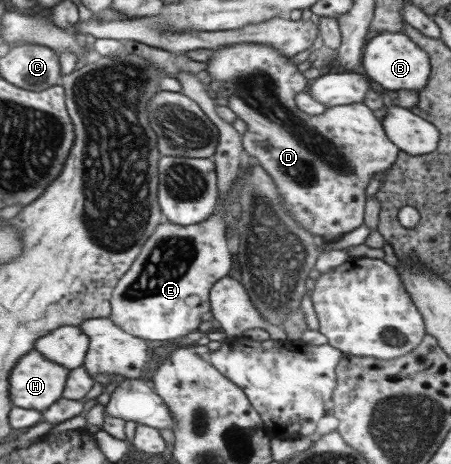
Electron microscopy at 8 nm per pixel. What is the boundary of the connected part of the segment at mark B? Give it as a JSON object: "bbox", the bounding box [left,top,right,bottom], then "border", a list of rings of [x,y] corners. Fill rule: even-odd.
{"bbox":[362,32,431,91],"border":[[[380,32],[369,35],[363,46],[362,70],[380,91],[423,90],[431,74],[431,62],[428,54],[410,39],[404,32]]]}

